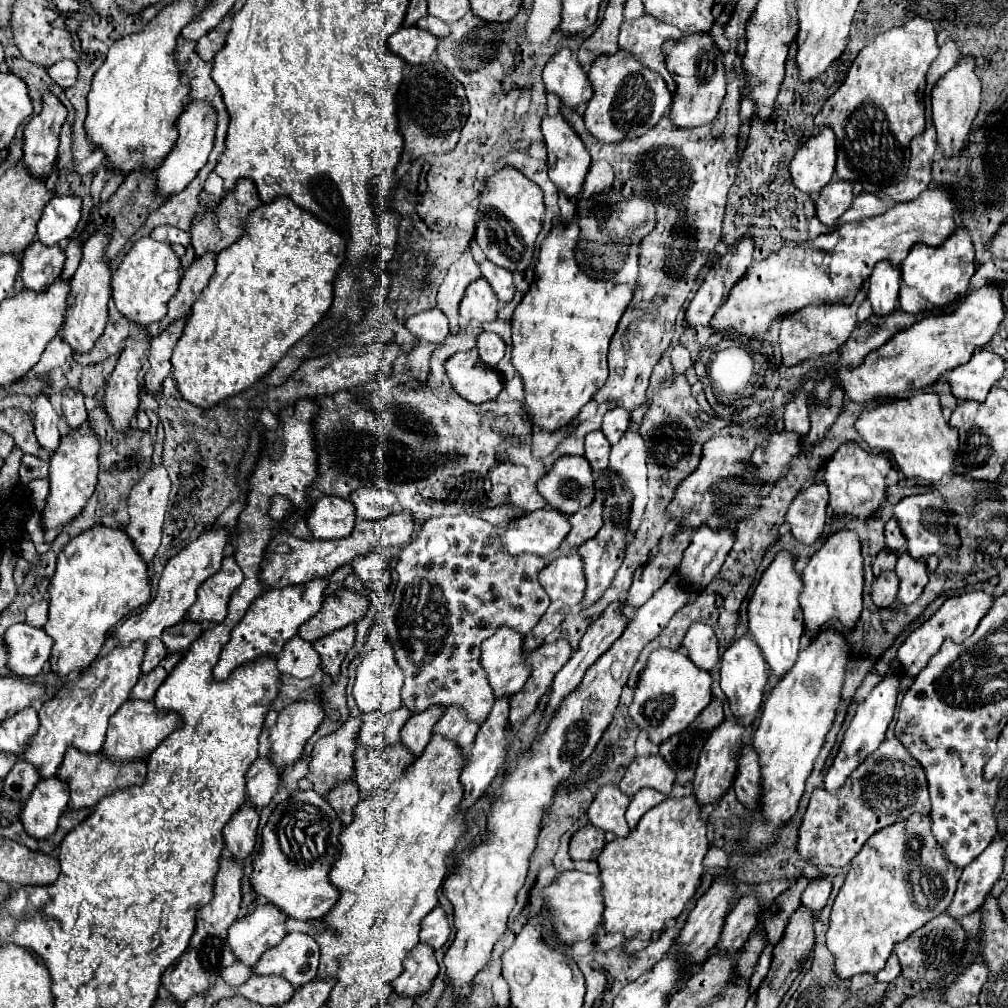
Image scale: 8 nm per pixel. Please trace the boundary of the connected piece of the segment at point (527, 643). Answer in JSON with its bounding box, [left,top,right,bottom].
[523,553,585,653]

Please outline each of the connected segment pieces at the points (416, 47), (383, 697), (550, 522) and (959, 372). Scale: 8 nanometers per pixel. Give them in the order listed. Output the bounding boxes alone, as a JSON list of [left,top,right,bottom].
[[389,27,437,65],[353,643,403,713],[501,509,571,557],[947,351,1005,403]]

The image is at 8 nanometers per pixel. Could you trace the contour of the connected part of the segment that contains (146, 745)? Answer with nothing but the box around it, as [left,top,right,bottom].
[103,699,181,761]

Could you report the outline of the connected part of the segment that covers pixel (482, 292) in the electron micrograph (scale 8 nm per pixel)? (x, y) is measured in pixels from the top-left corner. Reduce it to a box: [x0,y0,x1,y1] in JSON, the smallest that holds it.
[459,277,497,323]

